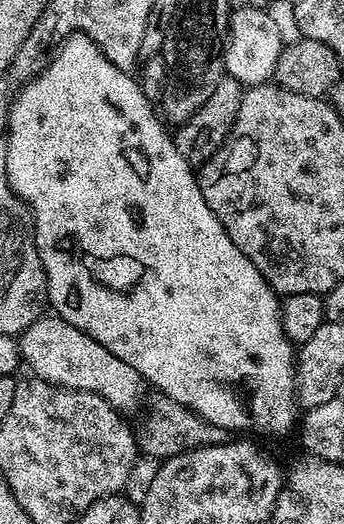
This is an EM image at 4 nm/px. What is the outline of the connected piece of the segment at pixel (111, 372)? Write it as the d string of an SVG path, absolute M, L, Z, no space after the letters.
M41 316L19 335L18 345L23 365L32 369L31 377L41 382L49 382L67 390L94 392L102 396L115 410L127 412L140 402L146 391L146 383L126 360L118 360L114 352L102 348L98 340L86 336L74 324L59 316Z

